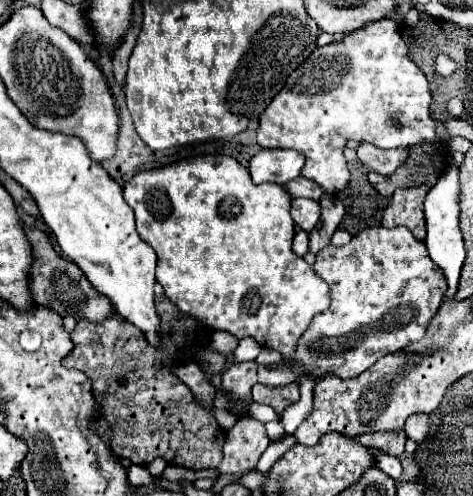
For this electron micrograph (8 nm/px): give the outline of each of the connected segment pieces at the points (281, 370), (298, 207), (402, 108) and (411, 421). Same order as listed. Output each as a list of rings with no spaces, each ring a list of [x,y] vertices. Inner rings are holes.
[[[404,226],[366,228],[342,248],[326,246],[316,254],[316,262],[312,268],[332,288],[332,304],[326,312],[316,314],[306,332],[298,338],[296,356],[292,362],[284,358],[280,364],[258,368],[260,384],[280,388],[290,382],[300,382],[300,378],[304,376],[314,378],[318,382],[326,374],[336,374],[340,378],[356,378],[382,356],[394,354],[406,348],[408,344],[420,340],[428,328],[428,322],[440,308],[446,292],[444,274],[428,256],[426,244],[416,240],[412,232]]]
[[[294,198],[292,218],[296,226],[300,226],[304,232],[310,232],[320,220],[320,204],[308,198]]]
[[[390,18],[372,22],[354,34],[346,36],[338,44],[316,48],[300,68],[290,74],[284,90],[276,94],[270,106],[260,114],[258,144],[262,148],[294,148],[306,156],[302,176],[314,180],[326,194],[342,190],[350,182],[350,171],[344,158],[344,146],[348,140],[372,142],[380,148],[408,148],[420,142],[448,144],[450,136],[442,122],[430,118],[430,88],[424,72],[410,60],[408,46],[398,34],[398,24]]]
[[[416,414],[416,416],[408,418],[404,432],[408,438],[422,442],[426,438],[426,432],[428,432],[428,414]]]

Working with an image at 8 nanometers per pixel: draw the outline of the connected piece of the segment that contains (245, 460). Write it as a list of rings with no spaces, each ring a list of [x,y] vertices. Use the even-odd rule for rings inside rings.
[[[242,416],[226,434],[224,458],[216,470],[220,474],[228,474],[232,470],[240,470],[240,474],[246,474],[250,470],[256,470],[258,458],[268,448],[268,444],[270,438],[264,424],[250,416]]]

